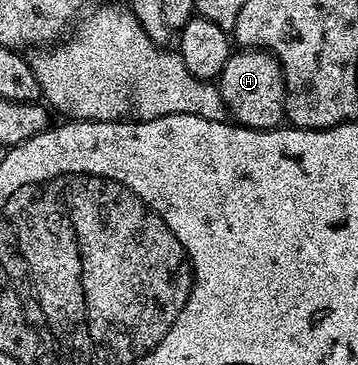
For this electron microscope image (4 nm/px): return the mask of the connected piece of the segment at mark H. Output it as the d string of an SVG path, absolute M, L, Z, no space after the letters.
M241 48L230 51L227 66L215 81L223 94L226 113L240 127L266 132L282 127L285 120L285 79L281 63L263 48Z

